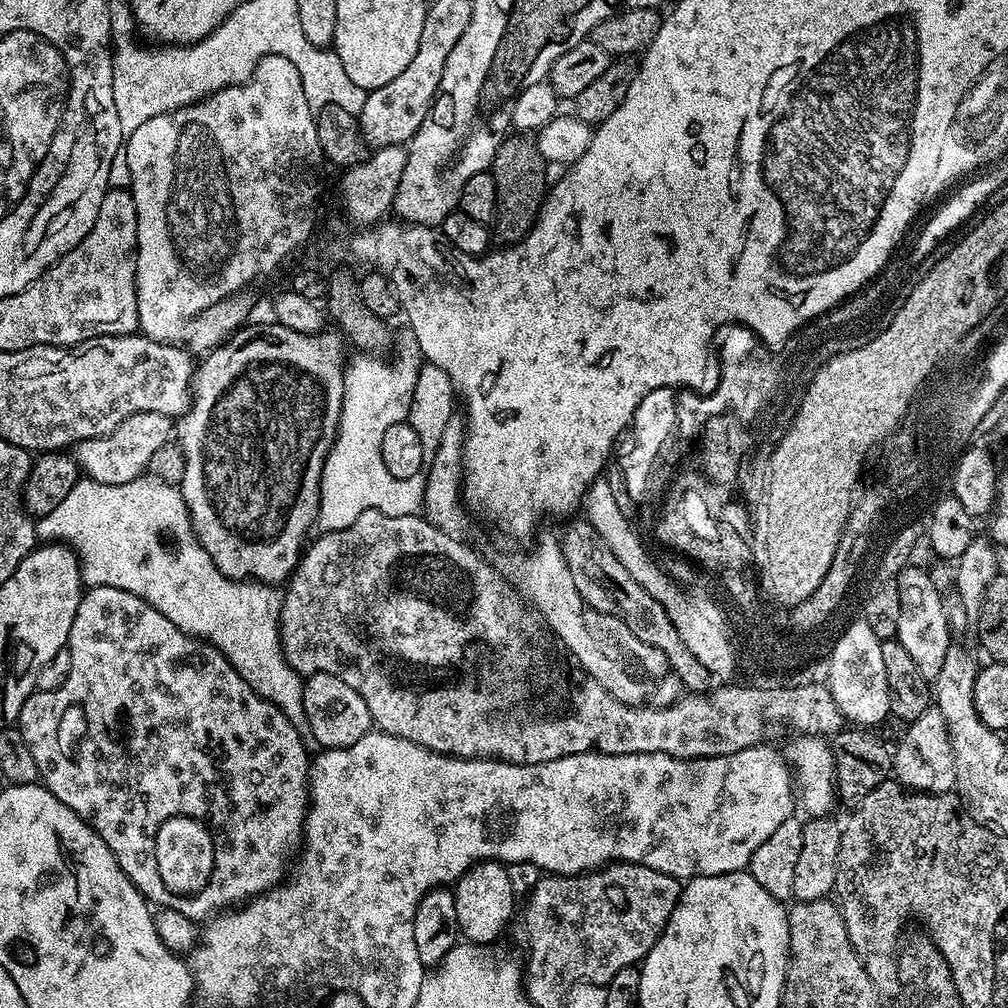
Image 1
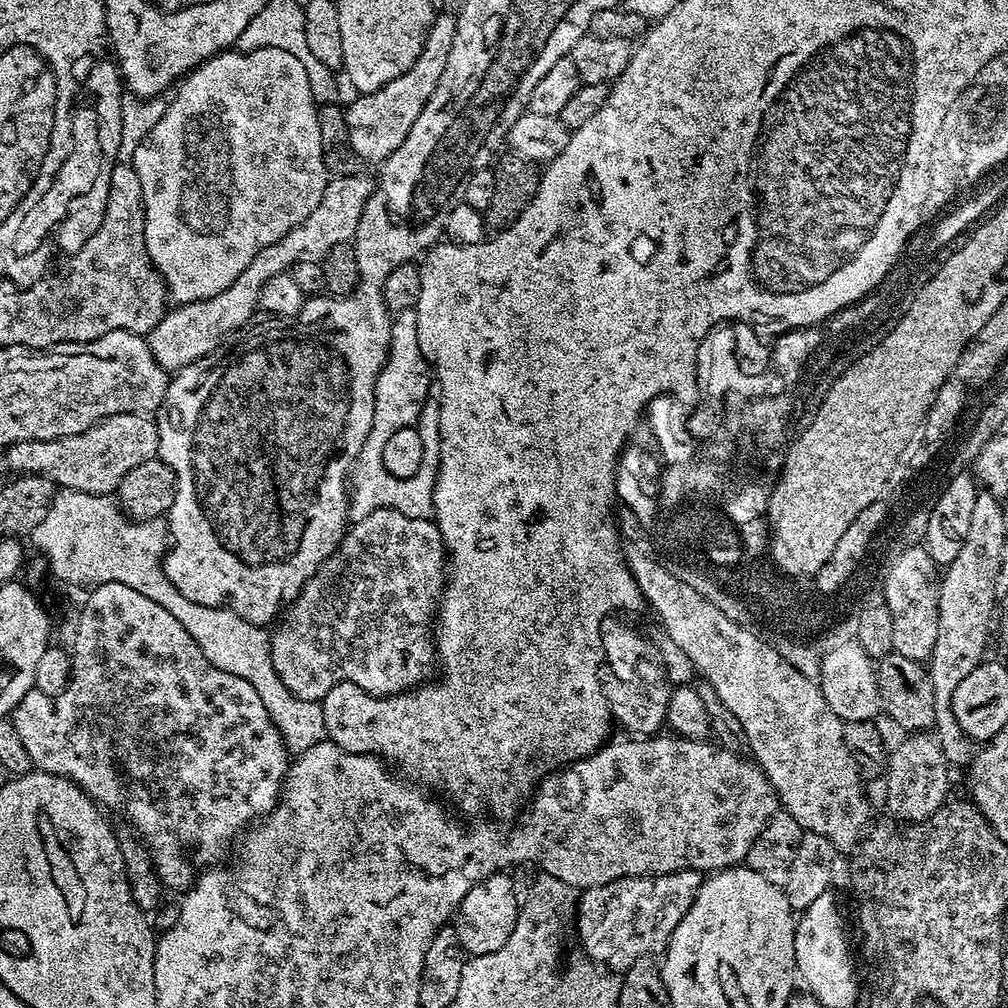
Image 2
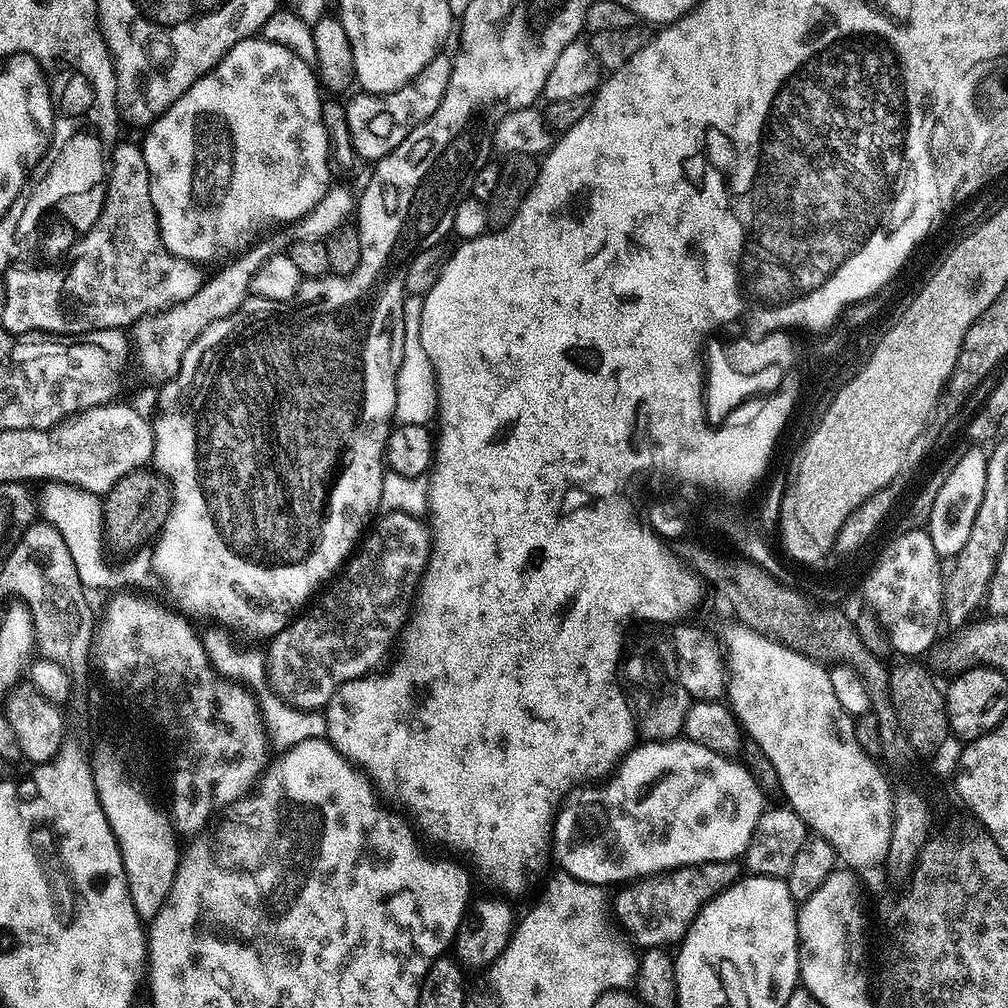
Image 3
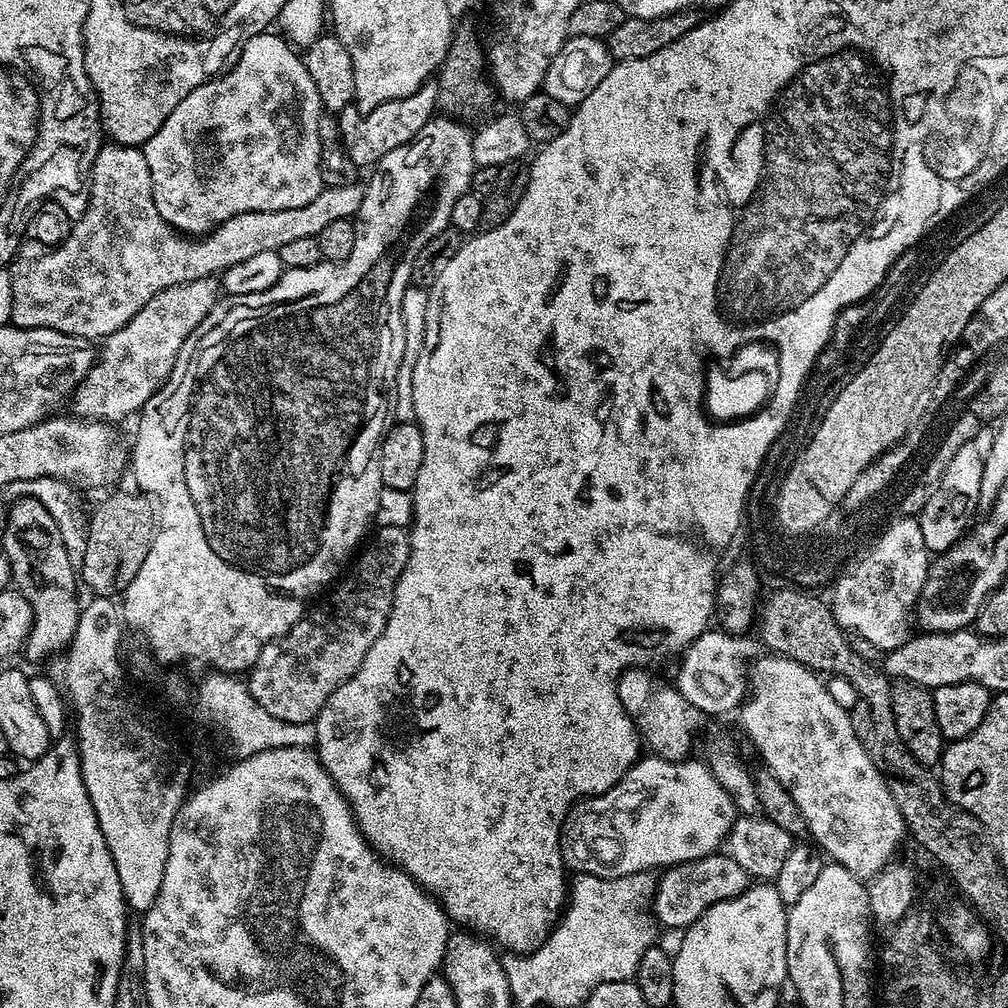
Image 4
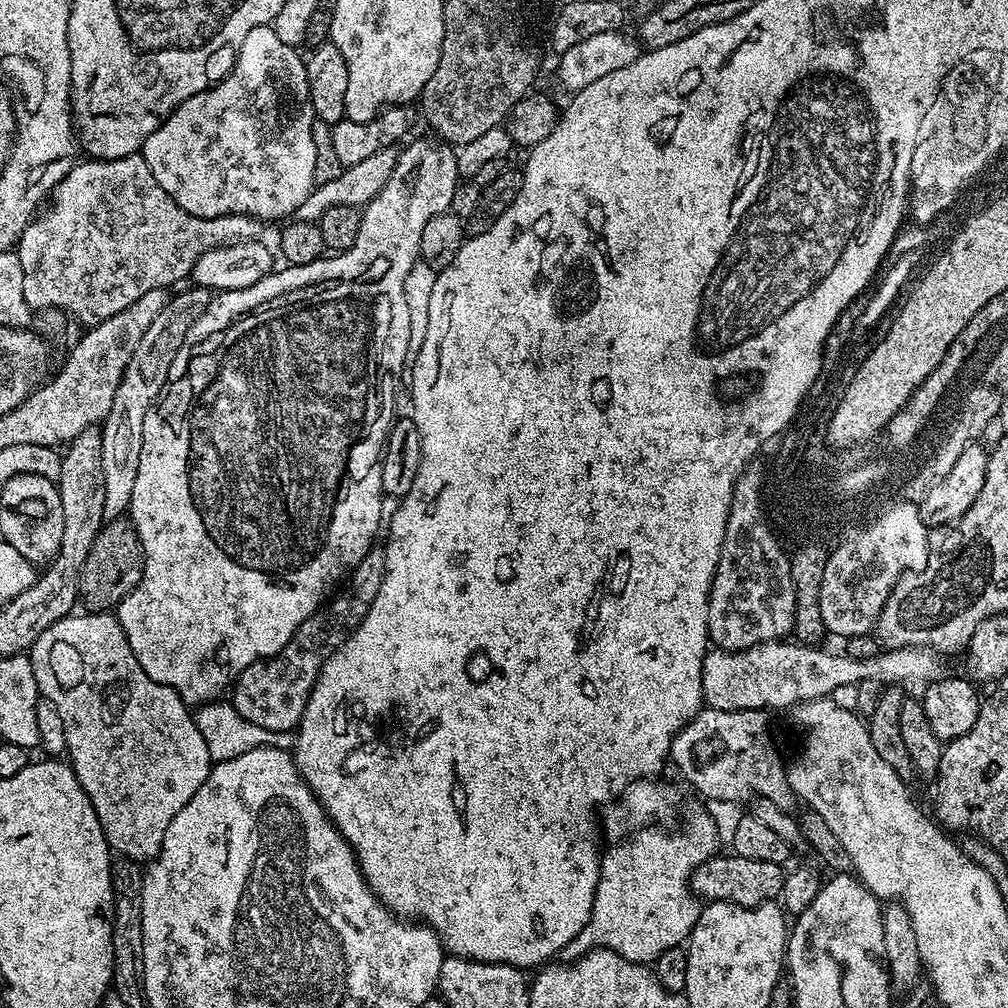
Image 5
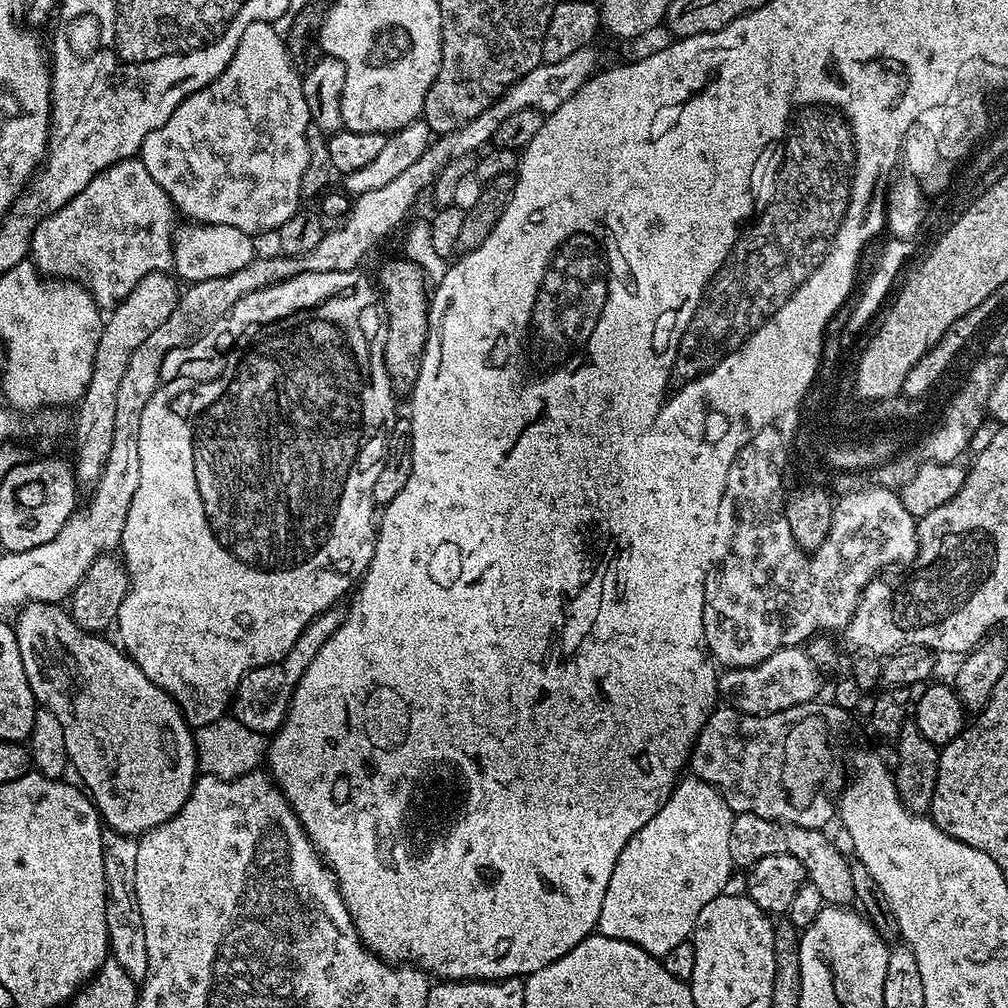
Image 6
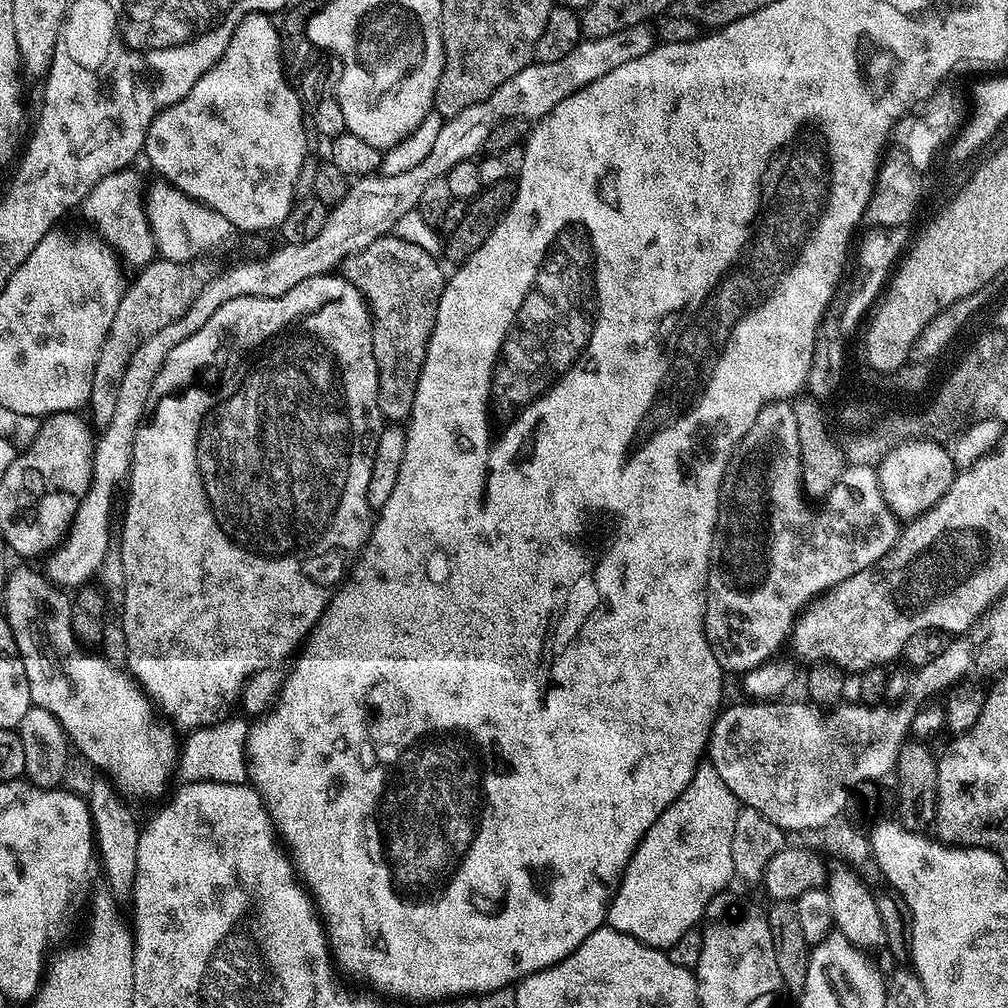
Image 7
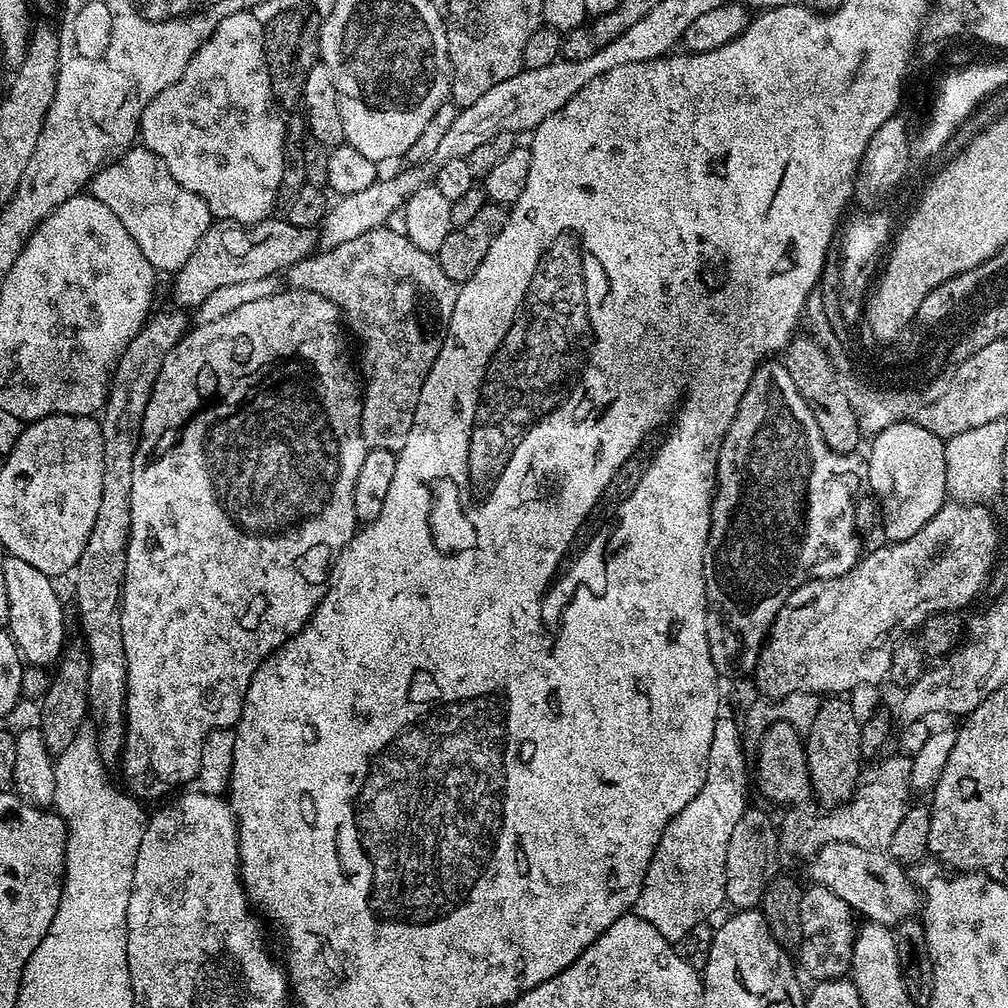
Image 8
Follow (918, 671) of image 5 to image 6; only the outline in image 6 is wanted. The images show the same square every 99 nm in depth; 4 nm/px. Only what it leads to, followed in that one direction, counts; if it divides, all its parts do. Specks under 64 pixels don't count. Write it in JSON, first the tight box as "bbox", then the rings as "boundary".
{"bbox":[717,646,822,715],"boundary":[[[784,646],[752,667],[725,669],[717,679],[719,695],[745,715],[781,712],[790,706],[811,704],[820,692],[822,672],[798,646]]]}

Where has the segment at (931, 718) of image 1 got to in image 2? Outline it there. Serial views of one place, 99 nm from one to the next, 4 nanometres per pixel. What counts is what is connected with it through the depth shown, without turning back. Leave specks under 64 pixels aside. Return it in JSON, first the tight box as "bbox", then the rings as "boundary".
{"bbox":[883,731,950,822],"boundary":[[[927,731],[908,734],[903,737],[905,740],[895,749],[891,749],[886,775],[883,777],[884,800],[888,803],[888,812],[893,821],[896,822],[915,822],[930,818],[949,799],[948,793],[948,771],[950,765],[948,759],[944,756],[944,751],[940,748],[940,741],[935,735]]]}

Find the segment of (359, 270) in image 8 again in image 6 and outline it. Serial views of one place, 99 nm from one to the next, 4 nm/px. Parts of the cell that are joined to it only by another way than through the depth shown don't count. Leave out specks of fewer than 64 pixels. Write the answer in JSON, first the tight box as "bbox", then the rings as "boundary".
{"bbox":[378,259,430,394],"boundary":[[[399,259],[390,261],[381,270],[378,288],[382,293],[382,311],[386,317],[384,338],[386,374],[392,383],[393,393],[404,392],[404,394],[408,394],[416,385],[422,354],[428,341],[430,296],[427,291],[424,293],[424,284],[426,285],[424,269],[410,259]]]}

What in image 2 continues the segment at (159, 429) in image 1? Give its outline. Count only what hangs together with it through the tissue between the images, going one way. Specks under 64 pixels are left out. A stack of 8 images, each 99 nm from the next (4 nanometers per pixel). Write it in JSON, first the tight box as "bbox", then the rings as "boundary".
{"bbox":[6,412,160,496],"boundary":[[[123,412],[99,420],[82,434],[70,434],[66,438],[26,440],[8,445],[6,455],[13,473],[29,476],[45,476],[60,488],[73,488],[95,496],[117,491],[122,478],[138,462],[146,462],[157,455],[160,447],[155,419],[139,412]]]}

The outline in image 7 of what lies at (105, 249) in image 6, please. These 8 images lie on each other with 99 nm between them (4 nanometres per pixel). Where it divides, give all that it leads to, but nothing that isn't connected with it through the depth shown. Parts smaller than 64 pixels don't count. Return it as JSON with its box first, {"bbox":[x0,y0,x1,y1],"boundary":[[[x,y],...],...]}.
{"bbox":[82,170,157,266],"boundary":[[[125,170],[102,178],[102,182],[98,182],[98,186],[94,186],[94,190],[90,190],[90,194],[84,199],[82,213],[92,222],[91,227],[99,236],[111,248],[115,248],[127,263],[129,260],[135,266],[143,266],[151,264],[157,255],[156,243],[152,238],[152,231],[148,229],[147,213],[141,201],[140,204],[136,201],[136,180],[130,173],[131,171]]]}

